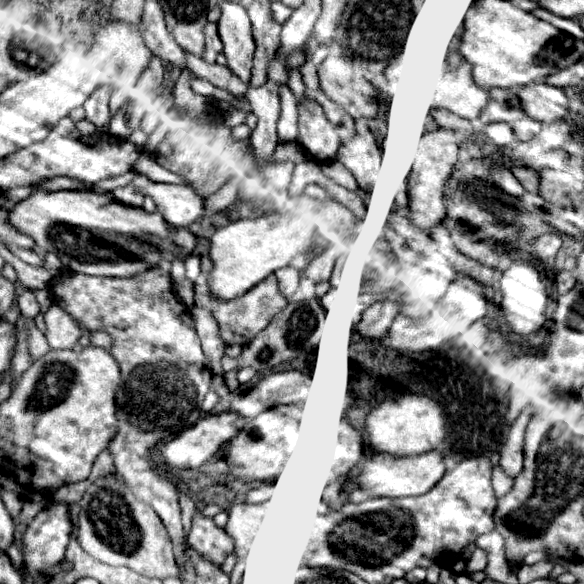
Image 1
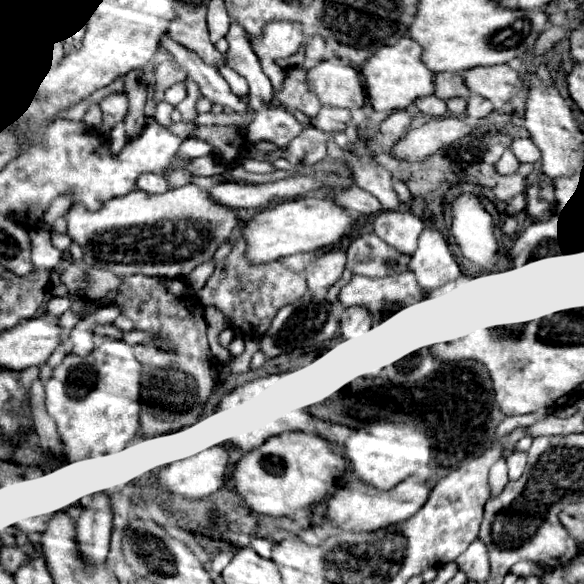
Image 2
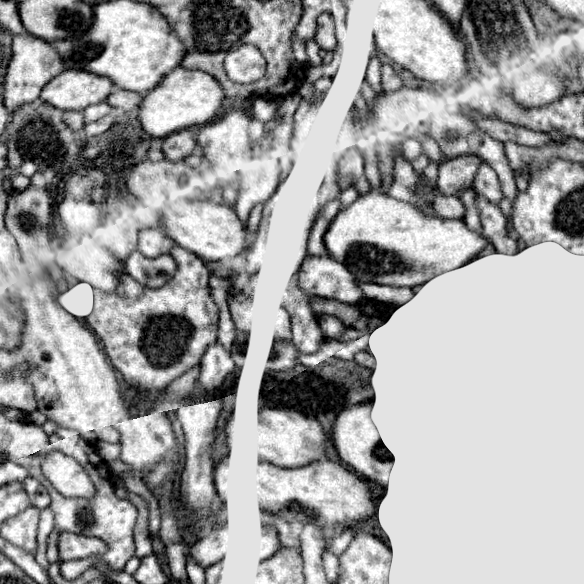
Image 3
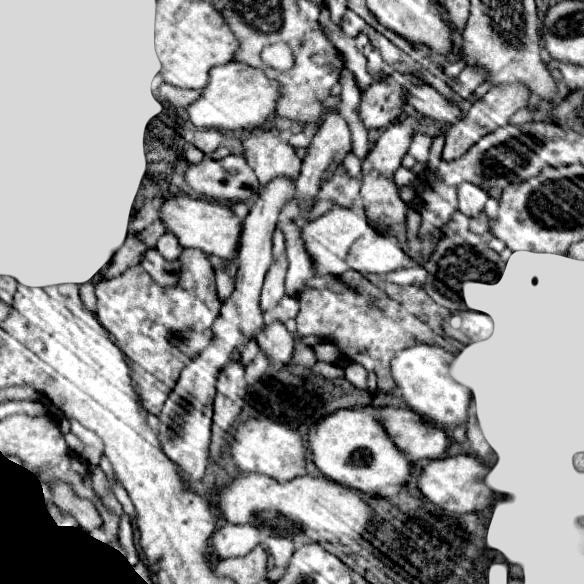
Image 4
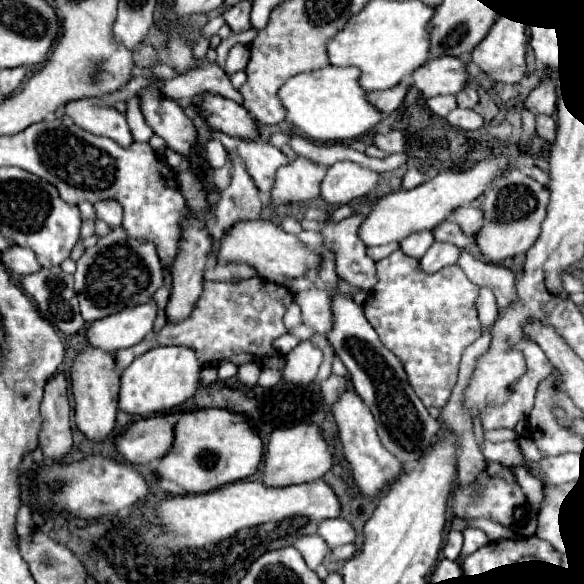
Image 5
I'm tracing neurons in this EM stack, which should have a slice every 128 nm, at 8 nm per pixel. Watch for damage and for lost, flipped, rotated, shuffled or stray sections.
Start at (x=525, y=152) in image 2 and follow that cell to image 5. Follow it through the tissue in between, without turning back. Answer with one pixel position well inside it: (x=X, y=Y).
(x=545, y=128)

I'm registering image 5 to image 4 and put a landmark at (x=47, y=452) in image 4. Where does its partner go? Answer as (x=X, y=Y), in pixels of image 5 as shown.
(x=536, y=452)

